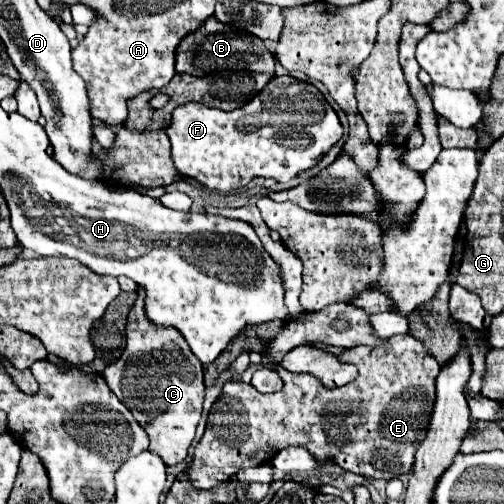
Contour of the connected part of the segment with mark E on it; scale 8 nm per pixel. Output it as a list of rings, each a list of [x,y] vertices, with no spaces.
[[[411,334],[389,338],[387,348],[355,346],[345,349],[338,355],[338,359],[357,366],[361,376],[347,386],[327,388],[311,374],[293,374],[279,362],[269,360],[269,370],[277,372],[285,382],[281,392],[263,394],[251,384],[227,382],[209,412],[205,434],[195,448],[195,460],[187,468],[193,486],[199,490],[209,490],[213,484],[233,478],[243,468],[269,462],[279,450],[287,446],[303,446],[317,462],[331,460],[343,470],[369,478],[393,480],[401,474],[409,474],[415,464],[415,452],[427,436],[429,416],[435,406],[435,378],[441,370],[437,360]]]

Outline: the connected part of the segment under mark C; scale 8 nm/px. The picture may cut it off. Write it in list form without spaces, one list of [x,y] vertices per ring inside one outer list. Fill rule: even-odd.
[[[137,290],[137,300],[127,316],[127,346],[115,364],[103,370],[103,378],[111,392],[131,408],[139,424],[149,434],[149,448],[157,452],[167,466],[175,466],[187,458],[187,450],[195,438],[195,428],[203,408],[203,364],[191,352],[183,334],[173,326],[151,324],[145,316],[145,292]]]

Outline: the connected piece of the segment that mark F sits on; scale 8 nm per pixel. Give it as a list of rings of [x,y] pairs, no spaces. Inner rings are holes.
[[[273,76],[263,88],[263,92],[259,92],[253,100],[249,100],[245,106],[233,112],[207,108],[205,104],[197,104],[197,102],[185,102],[173,110],[171,122],[163,130],[171,140],[171,160],[175,170],[183,178],[195,180],[201,186],[223,194],[231,194],[245,188],[257,176],[275,178],[277,182],[289,182],[299,172],[309,170],[317,162],[321,162],[321,158],[329,152],[329,148],[343,136],[343,126],[339,124],[339,118],[335,110],[329,106],[329,102],[319,96],[319,90],[313,84],[301,82],[293,76]],[[275,106],[285,106],[285,110],[287,106],[325,106],[325,112],[319,114],[325,118],[319,120],[317,124],[289,124],[279,118],[287,114],[281,114],[283,110]]]

